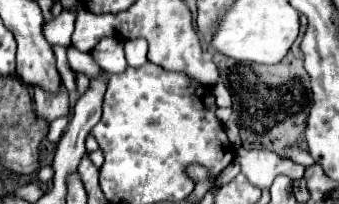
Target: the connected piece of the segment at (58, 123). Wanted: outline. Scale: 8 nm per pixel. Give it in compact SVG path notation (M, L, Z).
M65 115L65 117L59 117L59 119L55 119L55 121L51 123L51 127L49 127L47 139L49 139L49 141L53 141L53 143L57 143L57 141L61 139L61 135L63 135L63 131L65 131L67 123L69 123L69 117L67 117L67 115Z

